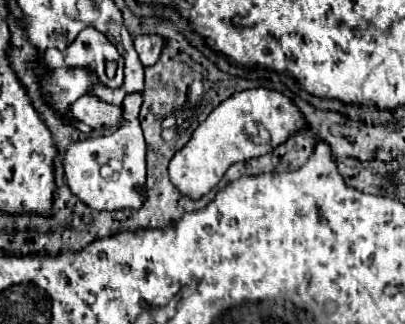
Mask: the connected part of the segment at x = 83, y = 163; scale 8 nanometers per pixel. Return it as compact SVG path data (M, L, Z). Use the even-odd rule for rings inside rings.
M123 101L123 107L123 123L115 133L89 137L85 141L71 141L63 153L63 175L67 187L75 197L79 197L93 209L137 209L143 203L143 195L139 195L139 185L143 185L143 175L139 173L141 127L137 123L137 115L133 115L133 109L129 109L127 101ZM111 159L117 159L121 163L121 171L115 181L109 181L101 175L101 167Z

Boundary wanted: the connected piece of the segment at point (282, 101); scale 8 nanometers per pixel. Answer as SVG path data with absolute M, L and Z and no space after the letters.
M263 87L239 91L215 107L211 115L193 131L187 145L173 155L169 171L171 183L175 183L175 187L179 187L185 195L199 199L221 181L223 173L233 163L271 153L305 124L304 116L281 93Z

